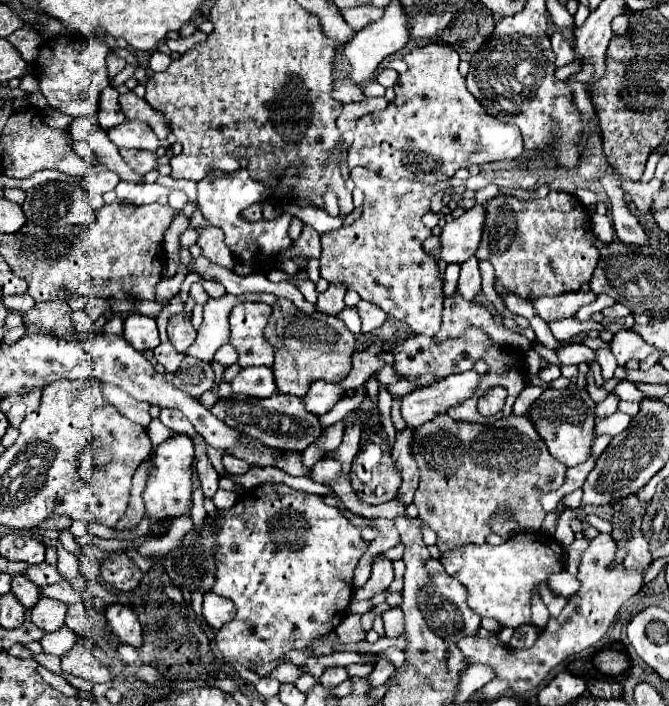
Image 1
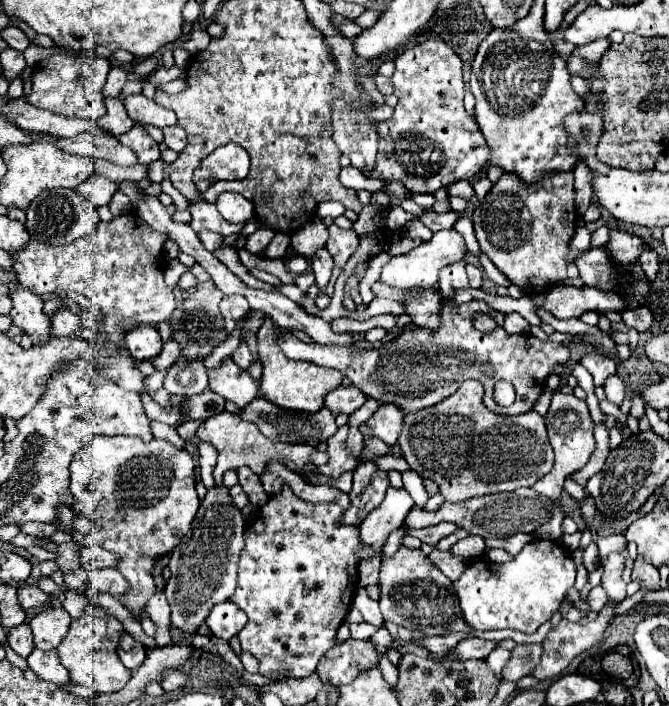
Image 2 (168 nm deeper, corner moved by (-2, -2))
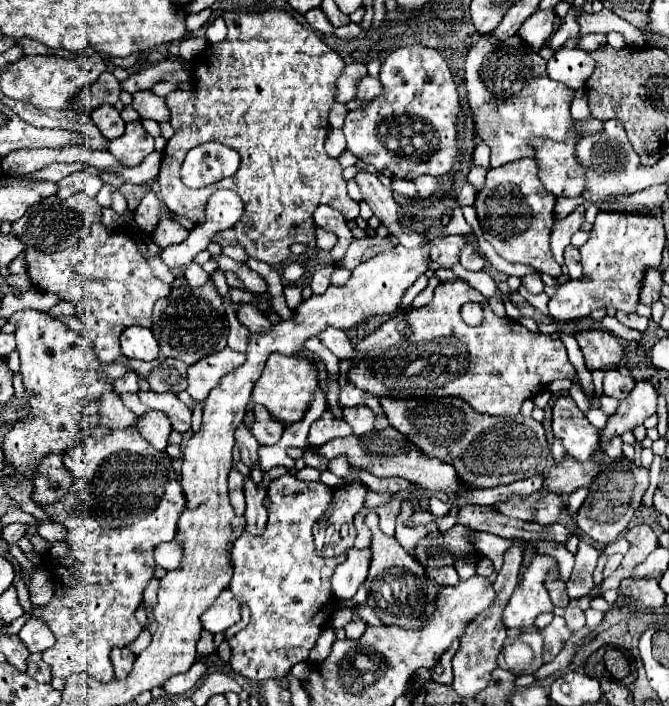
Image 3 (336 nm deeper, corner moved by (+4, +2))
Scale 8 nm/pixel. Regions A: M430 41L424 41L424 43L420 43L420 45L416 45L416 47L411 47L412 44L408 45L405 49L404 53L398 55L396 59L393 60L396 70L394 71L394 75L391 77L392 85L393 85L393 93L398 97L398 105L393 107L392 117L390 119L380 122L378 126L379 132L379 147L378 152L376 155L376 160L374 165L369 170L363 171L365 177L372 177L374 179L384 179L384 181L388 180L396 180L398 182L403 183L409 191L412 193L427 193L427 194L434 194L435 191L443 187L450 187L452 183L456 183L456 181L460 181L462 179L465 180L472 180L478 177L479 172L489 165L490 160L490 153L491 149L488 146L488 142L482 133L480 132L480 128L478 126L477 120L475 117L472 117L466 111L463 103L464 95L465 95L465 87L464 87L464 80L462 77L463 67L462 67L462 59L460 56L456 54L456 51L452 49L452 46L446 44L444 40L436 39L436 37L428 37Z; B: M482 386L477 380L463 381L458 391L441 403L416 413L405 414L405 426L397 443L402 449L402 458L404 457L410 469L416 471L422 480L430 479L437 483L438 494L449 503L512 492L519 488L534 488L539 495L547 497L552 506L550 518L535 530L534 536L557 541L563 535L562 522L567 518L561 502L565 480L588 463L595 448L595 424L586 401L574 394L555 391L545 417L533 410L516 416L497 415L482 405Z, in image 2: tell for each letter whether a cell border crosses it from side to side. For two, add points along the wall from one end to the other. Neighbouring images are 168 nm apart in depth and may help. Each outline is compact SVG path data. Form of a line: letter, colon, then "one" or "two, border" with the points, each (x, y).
A: one
B: two, border (545, 417), (546, 434), (554, 456), (553, 463), (551, 469), (533, 487)

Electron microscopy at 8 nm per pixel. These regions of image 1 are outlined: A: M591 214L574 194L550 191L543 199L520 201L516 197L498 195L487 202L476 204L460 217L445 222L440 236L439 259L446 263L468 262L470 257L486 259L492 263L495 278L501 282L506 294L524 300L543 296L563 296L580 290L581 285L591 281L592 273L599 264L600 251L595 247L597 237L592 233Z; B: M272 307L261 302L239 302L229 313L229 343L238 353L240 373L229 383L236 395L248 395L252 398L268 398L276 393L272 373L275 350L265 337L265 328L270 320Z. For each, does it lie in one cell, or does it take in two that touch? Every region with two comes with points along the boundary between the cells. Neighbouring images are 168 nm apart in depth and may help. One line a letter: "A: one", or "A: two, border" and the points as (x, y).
A: two, border (487, 202), (481, 237), (476, 247), (475, 255)
B: two, border (270, 367), (253, 365), (242, 368)

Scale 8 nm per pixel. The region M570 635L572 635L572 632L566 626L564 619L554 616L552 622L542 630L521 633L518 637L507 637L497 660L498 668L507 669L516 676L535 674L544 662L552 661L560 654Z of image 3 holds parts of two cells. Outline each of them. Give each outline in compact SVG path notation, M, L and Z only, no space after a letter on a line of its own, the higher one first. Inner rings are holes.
M554 616L552 622L539 630L539 633L543 638L543 660L545 662L555 659L572 635L564 619L559 616Z
M538 631L507 637L497 660L498 668L516 676L537 673L543 665L543 638Z

